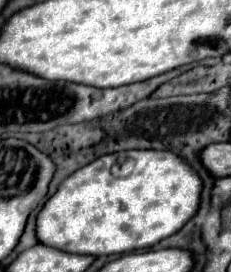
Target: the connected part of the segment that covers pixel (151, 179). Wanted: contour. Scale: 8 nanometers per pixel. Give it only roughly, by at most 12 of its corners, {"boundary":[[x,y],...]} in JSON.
{"boundary":[[124,150],[66,178],[42,244],[124,254],[176,234],[202,178],[166,150]]}

